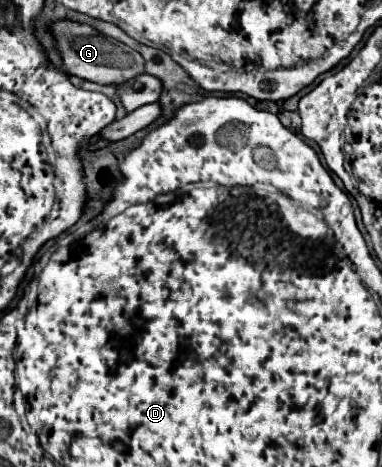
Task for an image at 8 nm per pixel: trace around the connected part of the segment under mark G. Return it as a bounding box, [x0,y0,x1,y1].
[49,21,145,85]

